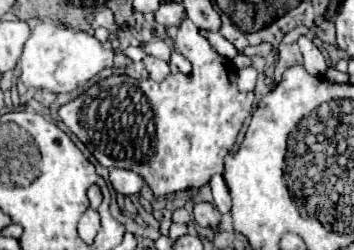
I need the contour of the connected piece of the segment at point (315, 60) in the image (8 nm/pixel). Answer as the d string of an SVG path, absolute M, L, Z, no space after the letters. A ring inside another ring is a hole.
M306 36L298 39L298 46L303 54L306 71L312 75L323 75L328 66L320 50Z

